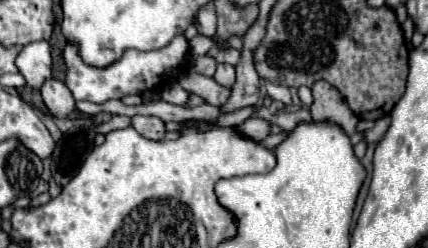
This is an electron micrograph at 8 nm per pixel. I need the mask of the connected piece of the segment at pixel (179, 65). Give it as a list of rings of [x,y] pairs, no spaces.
[[[177,34],[177,38],[173,38],[173,42],[169,42],[169,46],[161,48],[161,50],[151,50],[151,52],[141,52],[141,50],[125,50],[125,54],[121,54],[121,58],[105,68],[97,68],[97,66],[89,66],[85,62],[81,62],[81,56],[77,54],[77,44],[75,42],[67,42],[63,48],[63,60],[67,66],[67,74],[65,74],[65,84],[71,90],[75,100],[87,100],[93,104],[105,104],[109,100],[121,100],[123,96],[129,94],[145,94],[157,88],[163,88],[163,84],[175,80],[179,74],[185,72],[187,68],[187,56],[189,56],[189,42],[185,38],[185,34]]]

